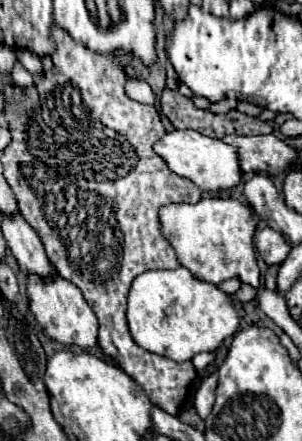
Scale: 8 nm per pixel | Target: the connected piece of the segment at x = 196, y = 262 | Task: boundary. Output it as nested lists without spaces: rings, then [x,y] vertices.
[[[201,198],[197,204],[167,204],[159,210],[159,224],[161,224],[161,234],[165,240],[173,246],[177,260],[181,266],[191,270],[191,274],[201,280],[201,282],[211,282],[211,284],[221,284],[223,280],[229,278],[239,278],[245,284],[251,284],[255,290],[259,290],[259,268],[255,262],[255,252],[253,252],[253,232],[255,232],[255,222],[253,222],[253,210],[249,206],[243,206],[237,200],[231,198]]]

